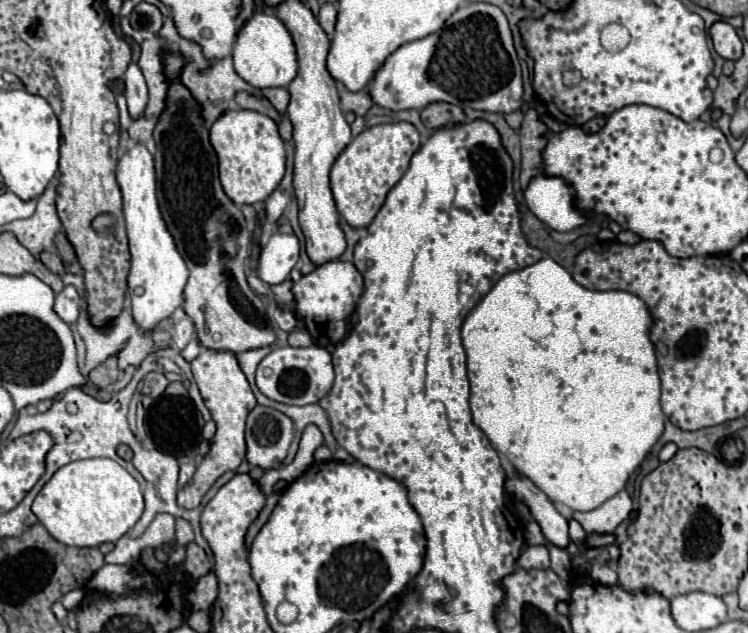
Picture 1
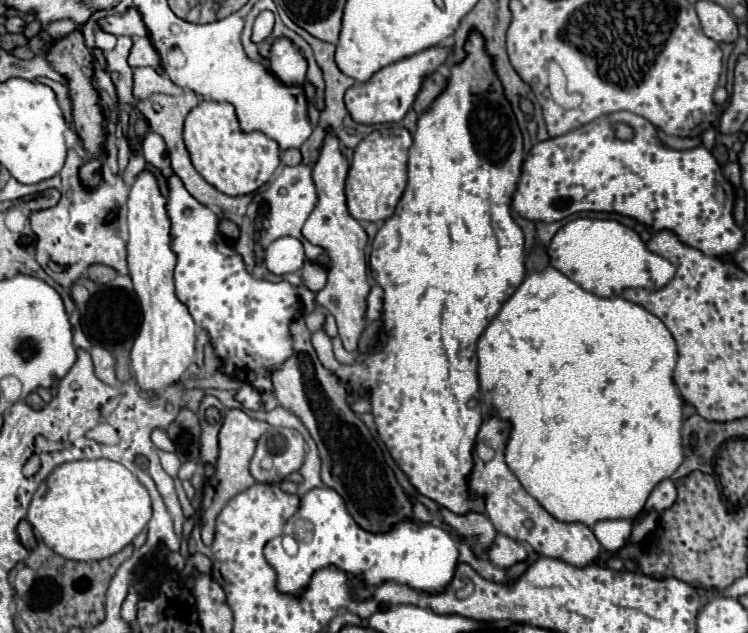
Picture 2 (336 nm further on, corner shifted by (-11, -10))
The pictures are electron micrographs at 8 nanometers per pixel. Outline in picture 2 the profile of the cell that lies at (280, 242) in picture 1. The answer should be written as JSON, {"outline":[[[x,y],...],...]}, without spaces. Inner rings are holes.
{"outline":[[[292,237],[276,239],[266,249],[264,261],[266,261],[266,267],[278,277],[286,273],[296,273],[304,265],[304,247],[298,239],[292,239]]]}

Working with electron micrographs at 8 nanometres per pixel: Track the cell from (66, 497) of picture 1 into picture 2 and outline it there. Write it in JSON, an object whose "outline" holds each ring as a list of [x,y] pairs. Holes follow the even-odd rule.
{"outline":[[[108,459],[70,461],[56,467],[36,489],[28,509],[28,523],[40,533],[44,543],[58,555],[74,561],[98,561],[118,553],[134,541],[134,537],[146,527],[150,517],[152,505],[146,487],[124,465]]]}

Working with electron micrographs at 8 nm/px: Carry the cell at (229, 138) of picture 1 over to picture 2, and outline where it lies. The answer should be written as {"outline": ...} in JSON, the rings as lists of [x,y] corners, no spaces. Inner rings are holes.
{"outline":[[[202,101],[186,117],[184,143],[196,171],[218,191],[238,197],[260,189],[280,165],[280,147],[260,131],[244,133],[240,129],[234,105]]]}

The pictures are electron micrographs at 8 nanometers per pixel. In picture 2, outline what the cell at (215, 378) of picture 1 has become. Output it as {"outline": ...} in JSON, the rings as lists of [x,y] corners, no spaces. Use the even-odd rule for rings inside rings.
{"outline":[[[230,409],[224,417],[222,429],[220,429],[220,455],[216,461],[216,473],[214,473],[214,481],[208,481],[208,485],[212,489],[204,489],[204,499],[202,499],[202,541],[206,545],[212,543],[214,539],[214,523],[218,513],[222,511],[222,507],[238,493],[246,491],[248,487],[252,487],[256,483],[256,479],[250,475],[248,465],[250,459],[254,455],[256,449],[256,441],[260,439],[260,435],[264,431],[268,431],[268,423],[266,421],[256,421],[250,415],[246,415],[242,409]]]}

